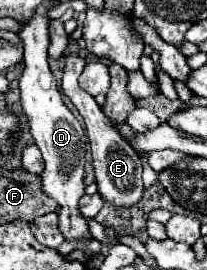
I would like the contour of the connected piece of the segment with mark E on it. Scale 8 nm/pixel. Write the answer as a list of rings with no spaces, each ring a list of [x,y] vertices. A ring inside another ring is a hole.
[[[69,53],[65,69],[63,69],[63,77],[61,77],[61,91],[69,97],[69,101],[77,107],[77,111],[85,119],[85,129],[87,129],[87,137],[91,143],[91,157],[93,157],[93,167],[95,167],[97,193],[103,197],[103,201],[111,203],[113,207],[127,209],[127,207],[137,205],[141,201],[141,195],[143,195],[141,159],[129,147],[129,143],[121,137],[121,133],[111,125],[111,121],[107,121],[107,117],[103,115],[103,111],[95,103],[95,99],[79,87],[77,79],[79,79],[83,67],[85,67],[85,59],[79,57],[77,53]]]

